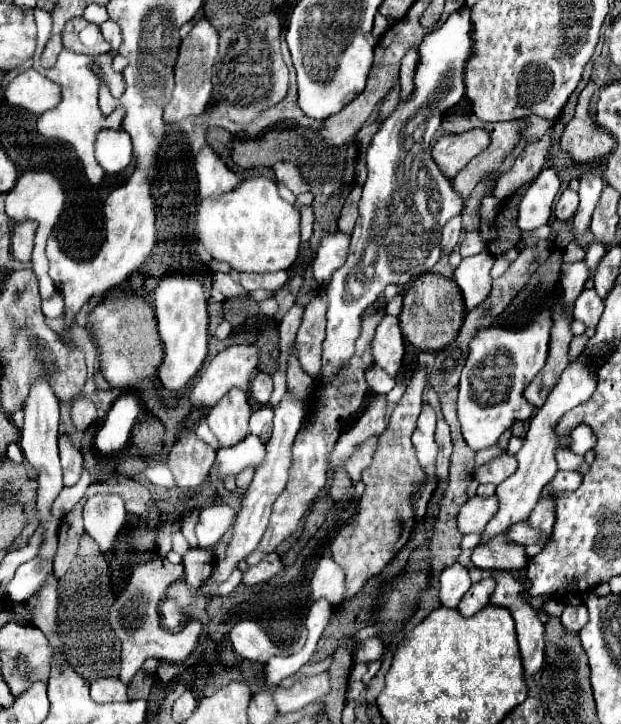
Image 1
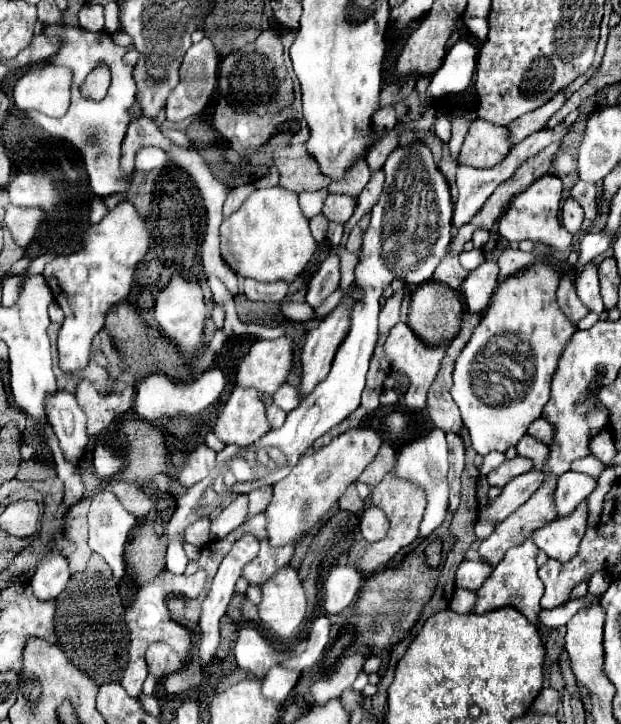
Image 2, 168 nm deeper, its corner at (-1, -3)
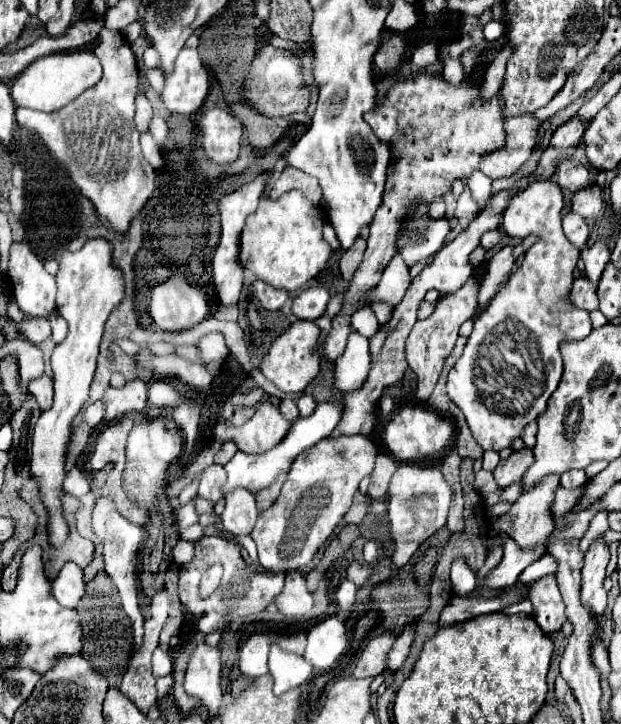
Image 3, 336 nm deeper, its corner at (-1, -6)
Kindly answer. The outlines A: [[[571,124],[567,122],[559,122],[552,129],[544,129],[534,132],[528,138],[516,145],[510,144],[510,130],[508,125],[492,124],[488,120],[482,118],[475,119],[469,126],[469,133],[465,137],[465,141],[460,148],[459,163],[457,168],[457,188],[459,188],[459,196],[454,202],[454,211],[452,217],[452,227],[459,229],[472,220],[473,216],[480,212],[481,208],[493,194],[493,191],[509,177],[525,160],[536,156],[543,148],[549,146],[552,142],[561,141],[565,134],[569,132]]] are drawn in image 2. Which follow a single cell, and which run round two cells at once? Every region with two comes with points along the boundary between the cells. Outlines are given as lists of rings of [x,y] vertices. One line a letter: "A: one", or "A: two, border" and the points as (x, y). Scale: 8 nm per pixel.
A: two, border (514, 145), (501, 161), (491, 167), (479, 168), (462, 163), (459, 165)

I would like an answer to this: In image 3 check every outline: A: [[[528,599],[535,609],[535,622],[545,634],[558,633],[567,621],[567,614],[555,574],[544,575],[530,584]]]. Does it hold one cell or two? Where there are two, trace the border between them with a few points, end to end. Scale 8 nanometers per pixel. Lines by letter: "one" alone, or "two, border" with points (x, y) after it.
A: one

